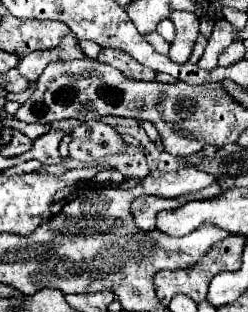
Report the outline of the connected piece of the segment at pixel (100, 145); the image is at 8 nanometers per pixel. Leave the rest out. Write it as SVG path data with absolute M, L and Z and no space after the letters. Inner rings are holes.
M86 121L72 133L70 157L78 163L96 163L106 157L122 155L128 151L128 145L116 133L114 127L108 127L100 121Z

